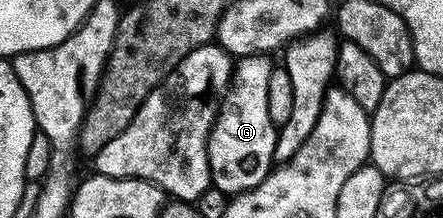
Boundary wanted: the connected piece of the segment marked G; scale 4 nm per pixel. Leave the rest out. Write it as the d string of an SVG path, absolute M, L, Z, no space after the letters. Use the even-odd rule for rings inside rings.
M251 54L241 57L233 65L234 77L230 80L230 89L227 92L225 89L218 106L218 115L210 128L210 140L206 144L210 179L213 187L227 194L257 189L274 164L278 128L268 114L268 78L272 78L276 64L266 56L269 55Z

